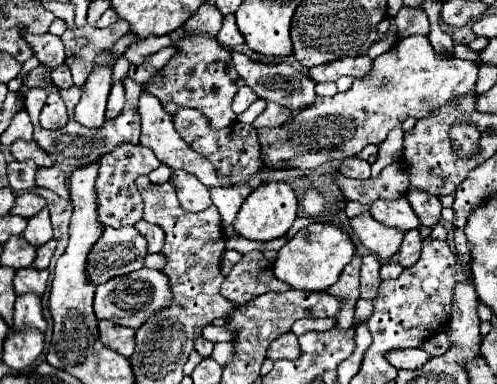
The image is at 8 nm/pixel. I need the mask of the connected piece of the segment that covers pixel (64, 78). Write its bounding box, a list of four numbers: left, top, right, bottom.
[51,63,73,87]

